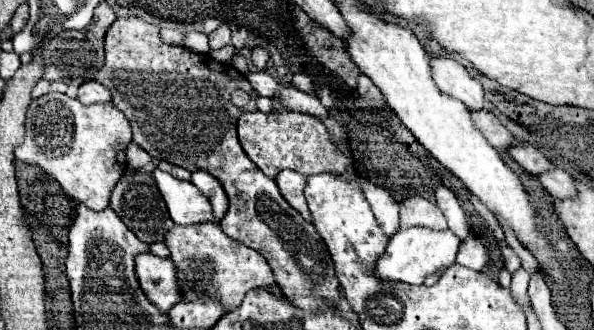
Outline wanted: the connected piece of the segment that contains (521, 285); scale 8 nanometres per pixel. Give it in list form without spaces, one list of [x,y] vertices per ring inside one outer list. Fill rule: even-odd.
[[[522,267],[514,273],[512,277],[512,293],[516,297],[516,301],[524,307],[530,307],[530,299],[527,294],[528,281],[530,281],[530,273],[528,273]]]

